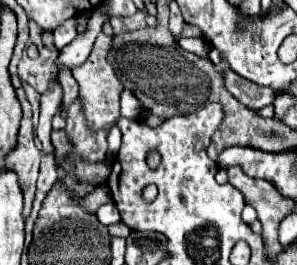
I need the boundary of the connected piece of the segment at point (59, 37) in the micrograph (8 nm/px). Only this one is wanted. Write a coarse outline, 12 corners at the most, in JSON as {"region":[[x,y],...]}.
{"region":[[77,17],[53,31],[57,49],[77,37]]}

